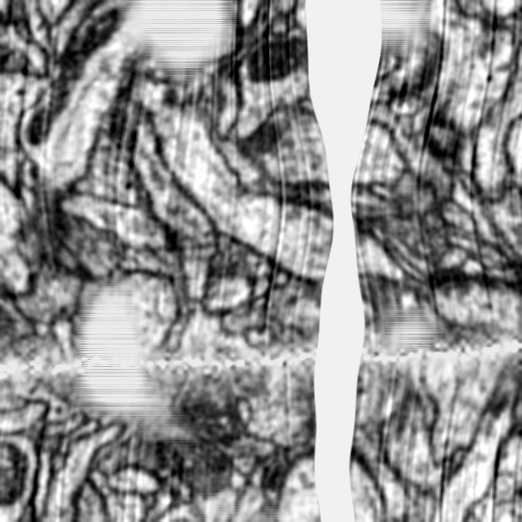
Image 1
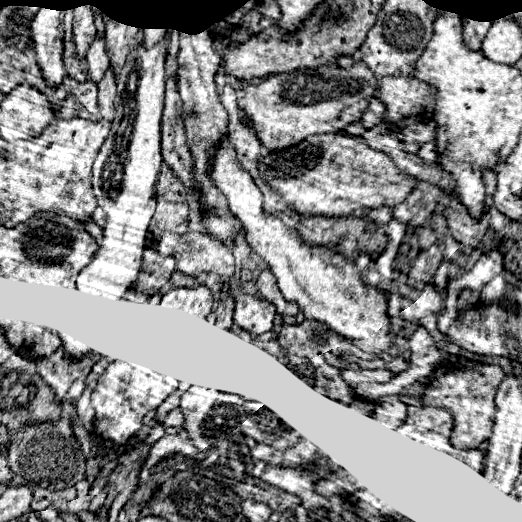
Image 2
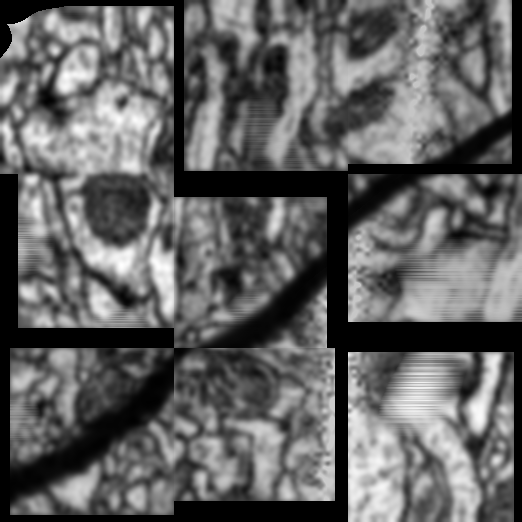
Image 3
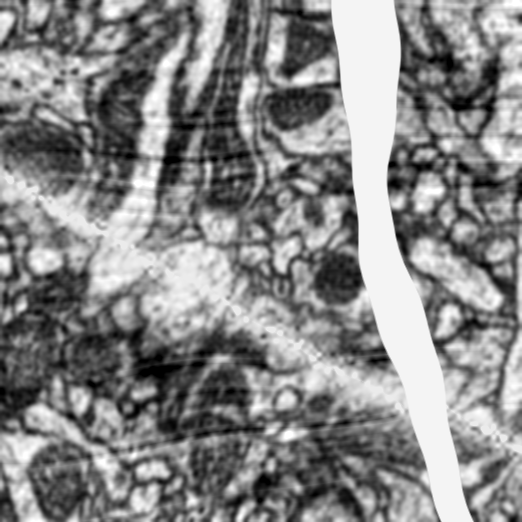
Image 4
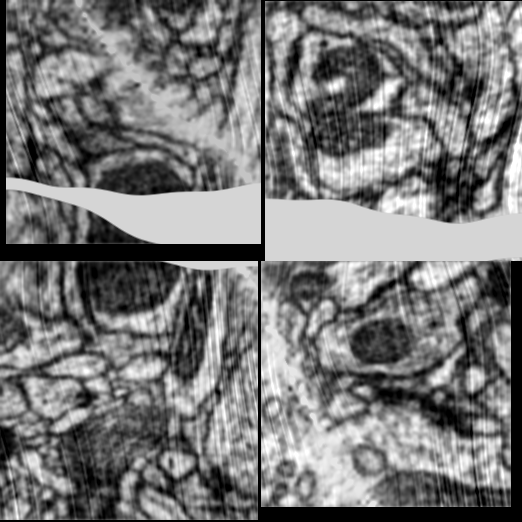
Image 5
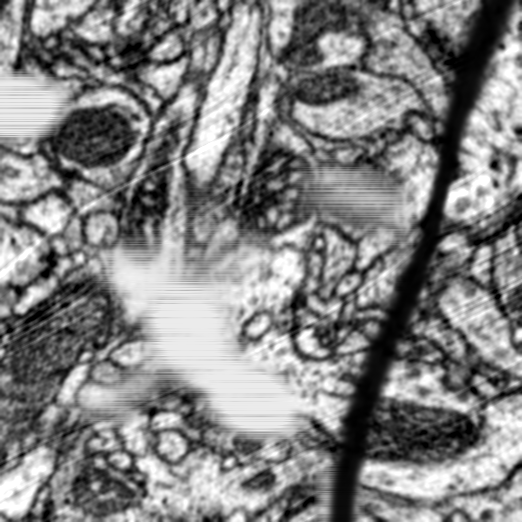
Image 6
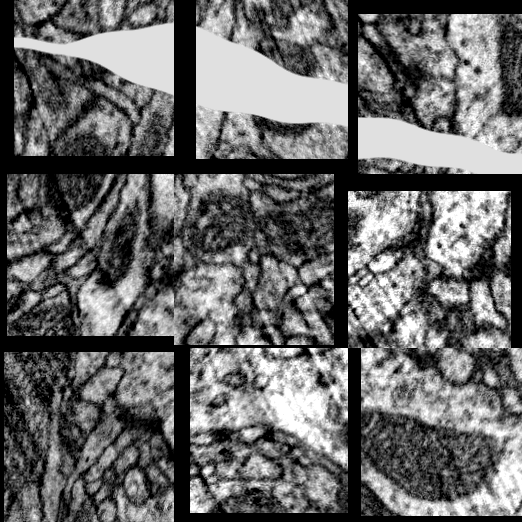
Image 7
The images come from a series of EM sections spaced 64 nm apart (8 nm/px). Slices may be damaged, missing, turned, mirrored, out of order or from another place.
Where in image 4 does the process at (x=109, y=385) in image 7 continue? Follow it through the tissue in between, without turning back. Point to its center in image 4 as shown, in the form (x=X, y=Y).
(x=78, y=399)

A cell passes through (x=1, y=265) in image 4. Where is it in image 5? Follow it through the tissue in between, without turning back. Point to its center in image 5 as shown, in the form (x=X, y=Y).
(x=97, y=385)

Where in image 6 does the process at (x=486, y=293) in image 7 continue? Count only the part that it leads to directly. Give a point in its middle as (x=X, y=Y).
(x=480, y=268)

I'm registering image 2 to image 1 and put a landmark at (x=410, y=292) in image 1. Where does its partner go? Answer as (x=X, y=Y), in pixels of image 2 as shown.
(x=424, y=324)

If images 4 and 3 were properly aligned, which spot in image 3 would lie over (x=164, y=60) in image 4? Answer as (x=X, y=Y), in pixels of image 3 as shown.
(x=196, y=110)

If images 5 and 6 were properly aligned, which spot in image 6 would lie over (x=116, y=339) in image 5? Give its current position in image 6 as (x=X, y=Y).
(x=72, y=186)

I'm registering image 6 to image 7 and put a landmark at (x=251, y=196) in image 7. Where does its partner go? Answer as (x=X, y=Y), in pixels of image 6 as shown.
(x=311, y=166)

